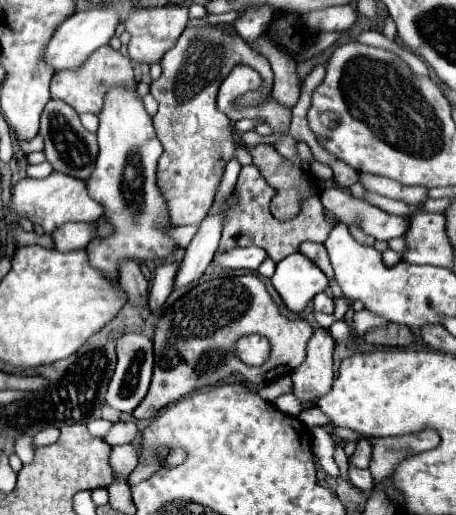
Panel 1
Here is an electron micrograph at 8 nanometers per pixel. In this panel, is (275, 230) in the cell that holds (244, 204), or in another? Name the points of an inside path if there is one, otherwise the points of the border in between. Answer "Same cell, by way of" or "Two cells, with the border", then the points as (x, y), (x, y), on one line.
Same cell, by way of (275, 229)

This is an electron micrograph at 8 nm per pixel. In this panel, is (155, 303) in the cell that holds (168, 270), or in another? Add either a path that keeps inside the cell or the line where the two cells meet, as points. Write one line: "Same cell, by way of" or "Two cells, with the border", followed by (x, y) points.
Same cell, by way of (161, 288)

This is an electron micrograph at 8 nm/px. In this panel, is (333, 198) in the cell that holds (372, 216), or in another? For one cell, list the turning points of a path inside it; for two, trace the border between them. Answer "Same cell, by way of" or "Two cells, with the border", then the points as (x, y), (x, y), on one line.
Same cell, by way of (353, 206)

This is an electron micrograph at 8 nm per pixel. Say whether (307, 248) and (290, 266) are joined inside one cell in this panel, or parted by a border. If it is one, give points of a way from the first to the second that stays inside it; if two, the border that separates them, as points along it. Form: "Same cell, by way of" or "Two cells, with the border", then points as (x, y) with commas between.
Two cells, with the border (299, 252), (315, 263), (330, 281)

